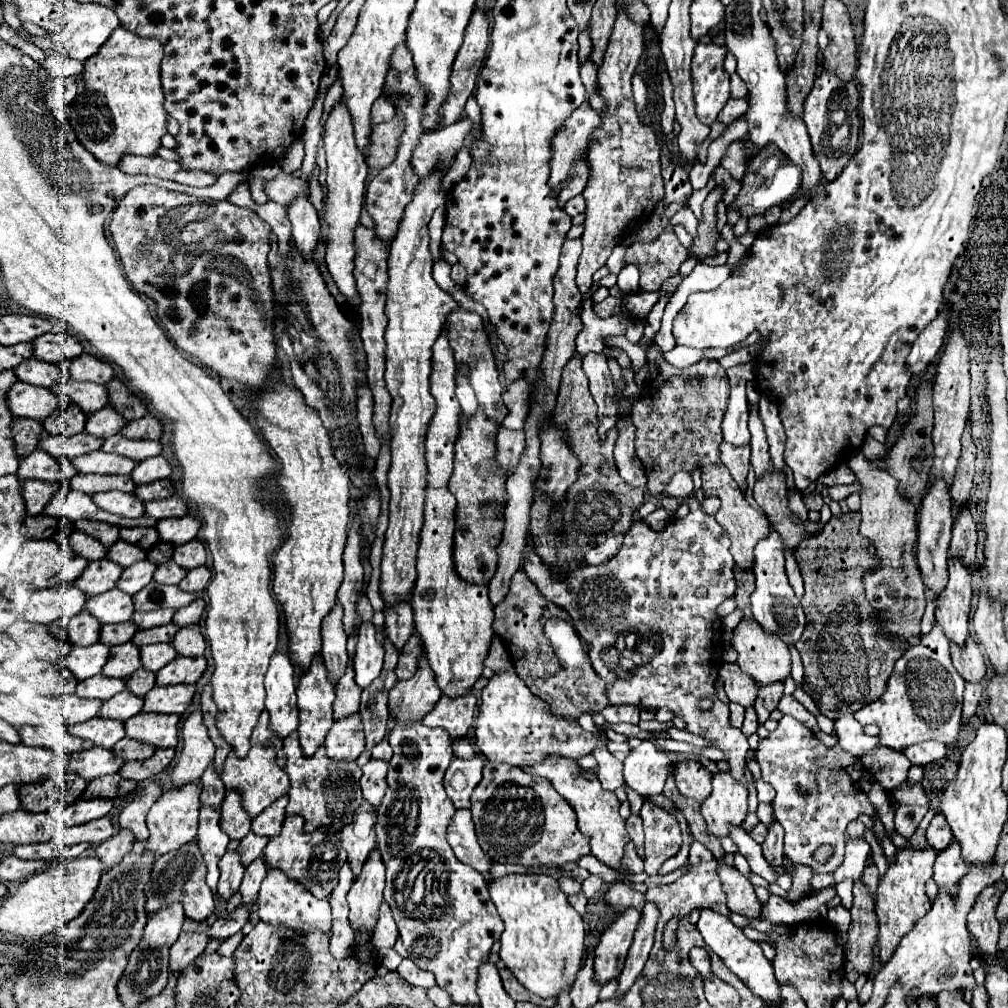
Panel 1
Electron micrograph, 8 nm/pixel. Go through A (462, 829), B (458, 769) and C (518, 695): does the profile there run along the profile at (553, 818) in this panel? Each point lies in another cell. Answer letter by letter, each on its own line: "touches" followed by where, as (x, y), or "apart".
A: touches (477, 837)
B: touches (476, 786)
C: touches (506, 763)

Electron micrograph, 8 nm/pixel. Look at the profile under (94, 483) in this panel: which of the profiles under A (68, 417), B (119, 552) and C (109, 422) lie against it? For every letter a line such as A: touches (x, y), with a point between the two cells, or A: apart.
A: apart
B: apart
C: apart

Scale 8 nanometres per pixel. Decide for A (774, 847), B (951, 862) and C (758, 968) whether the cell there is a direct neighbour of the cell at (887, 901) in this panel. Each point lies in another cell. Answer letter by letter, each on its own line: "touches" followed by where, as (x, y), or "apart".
A: apart
B: touches (933, 864)
C: apart

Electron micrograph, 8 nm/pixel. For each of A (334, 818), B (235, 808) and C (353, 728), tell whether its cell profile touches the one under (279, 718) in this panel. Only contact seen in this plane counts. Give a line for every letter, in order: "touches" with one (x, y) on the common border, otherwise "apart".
A: touches (289, 734)
B: apart
C: apart

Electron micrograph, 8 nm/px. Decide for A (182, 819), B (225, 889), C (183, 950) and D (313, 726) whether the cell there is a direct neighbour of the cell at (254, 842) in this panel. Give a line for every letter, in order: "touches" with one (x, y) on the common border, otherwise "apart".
A: apart
B: touches (240, 857)
C: apart
D: apart

